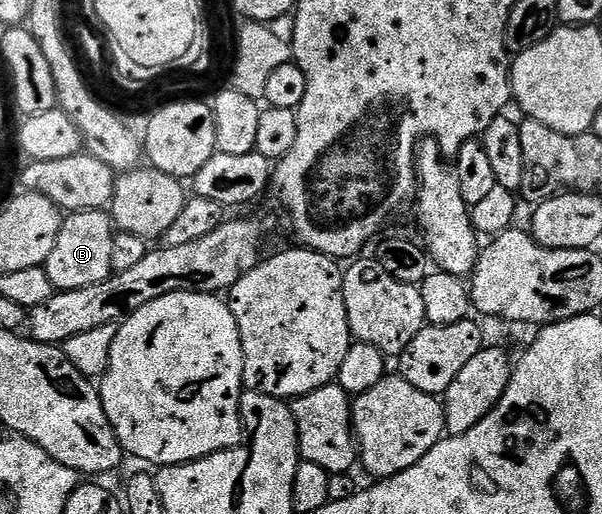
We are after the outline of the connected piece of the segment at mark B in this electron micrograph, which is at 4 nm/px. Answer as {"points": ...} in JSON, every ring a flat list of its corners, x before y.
{"points":[[106,210,68,214,57,233,57,245,53,245,53,253,49,253,45,264,55,290,85,289,85,285,97,285,108,279,113,273,113,237,116,230]]}

